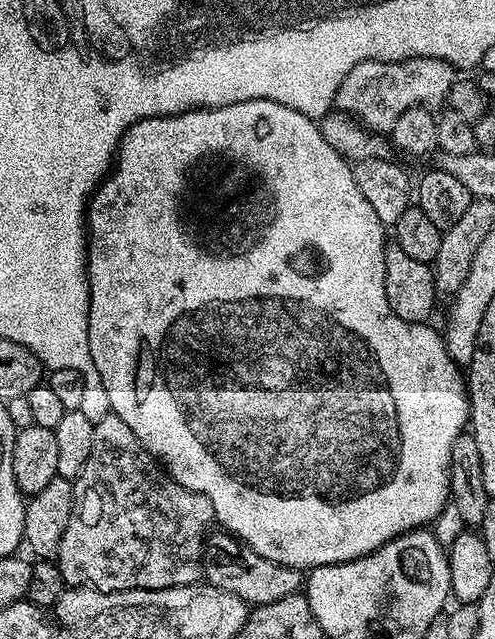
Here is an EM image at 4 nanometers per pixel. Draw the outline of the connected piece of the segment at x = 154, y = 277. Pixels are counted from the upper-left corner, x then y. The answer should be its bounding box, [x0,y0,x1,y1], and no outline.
[87,99,469,571]

